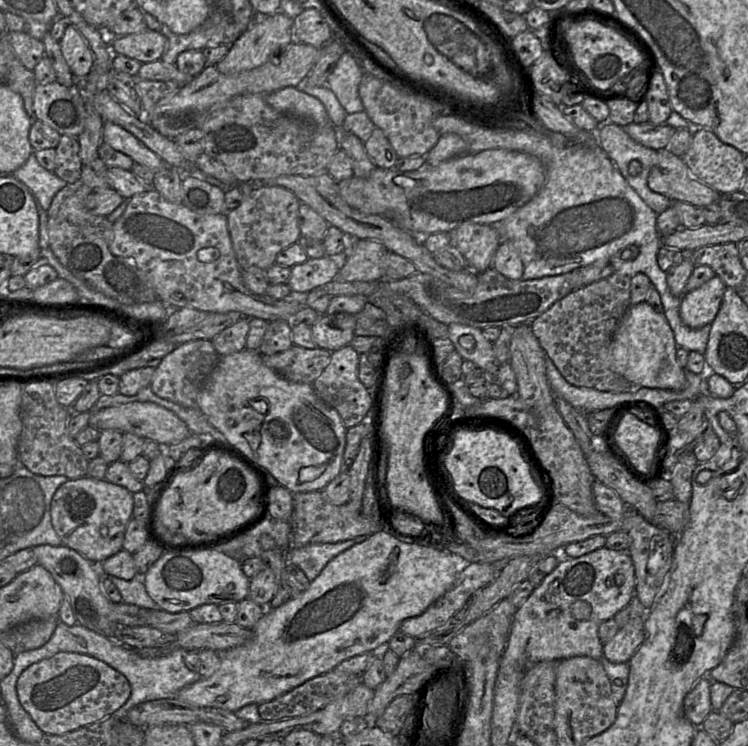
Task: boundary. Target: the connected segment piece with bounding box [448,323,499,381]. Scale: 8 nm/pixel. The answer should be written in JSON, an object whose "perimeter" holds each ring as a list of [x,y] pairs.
{"perimeter":[[[458,323],[448,325],[449,338],[464,360],[473,362],[482,369],[489,381],[495,381],[499,366],[493,351],[493,344],[483,335],[482,329]]]}

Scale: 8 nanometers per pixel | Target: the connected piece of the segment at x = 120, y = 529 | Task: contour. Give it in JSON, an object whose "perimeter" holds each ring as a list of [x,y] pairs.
{"perimeter":[[[88,476],[68,480],[53,495],[50,516],[64,546],[101,564],[122,549],[128,522],[132,519],[133,493],[125,487]]]}

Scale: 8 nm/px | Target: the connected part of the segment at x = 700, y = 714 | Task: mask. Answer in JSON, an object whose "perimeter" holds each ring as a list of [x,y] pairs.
{"perimeter":[[[702,677],[694,684],[684,698],[684,714],[696,727],[701,726],[712,711],[710,699],[711,684],[712,681],[709,677]]]}

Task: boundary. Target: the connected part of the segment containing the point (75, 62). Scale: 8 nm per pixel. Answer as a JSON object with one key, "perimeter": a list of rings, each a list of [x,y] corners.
{"perimeter":[[[73,24],[67,25],[59,43],[72,74],[77,81],[83,80],[94,66],[94,55],[88,43]]]}

